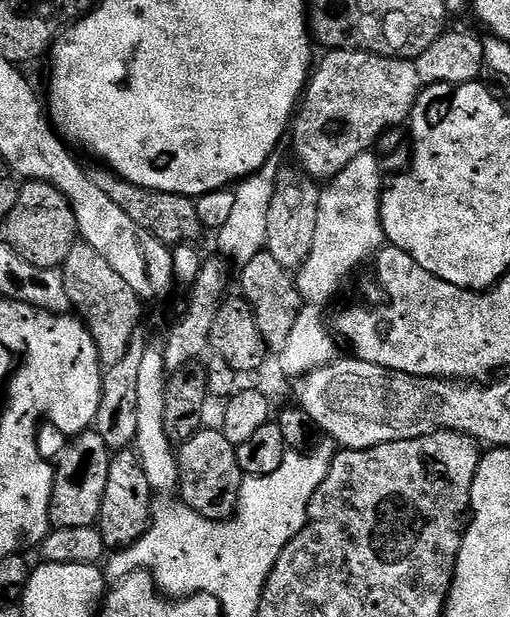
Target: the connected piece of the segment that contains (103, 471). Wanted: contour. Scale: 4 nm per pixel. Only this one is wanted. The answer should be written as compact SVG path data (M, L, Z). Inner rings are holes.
M87 430L78 436L69 437L65 441L58 461L53 461L54 481L52 482L52 498L50 499L50 527L72 530L76 526L95 527L100 514L100 502L104 502L104 489L108 483L108 466L112 451L104 444L103 438L94 430Z

